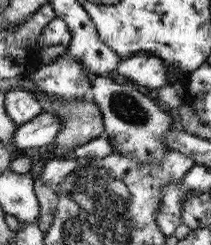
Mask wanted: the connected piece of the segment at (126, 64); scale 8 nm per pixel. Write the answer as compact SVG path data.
M135 53L130 58L121 59L117 66L117 72L140 86L146 86L146 88L153 88L154 90L158 90L168 83L168 74L163 60L148 53Z

